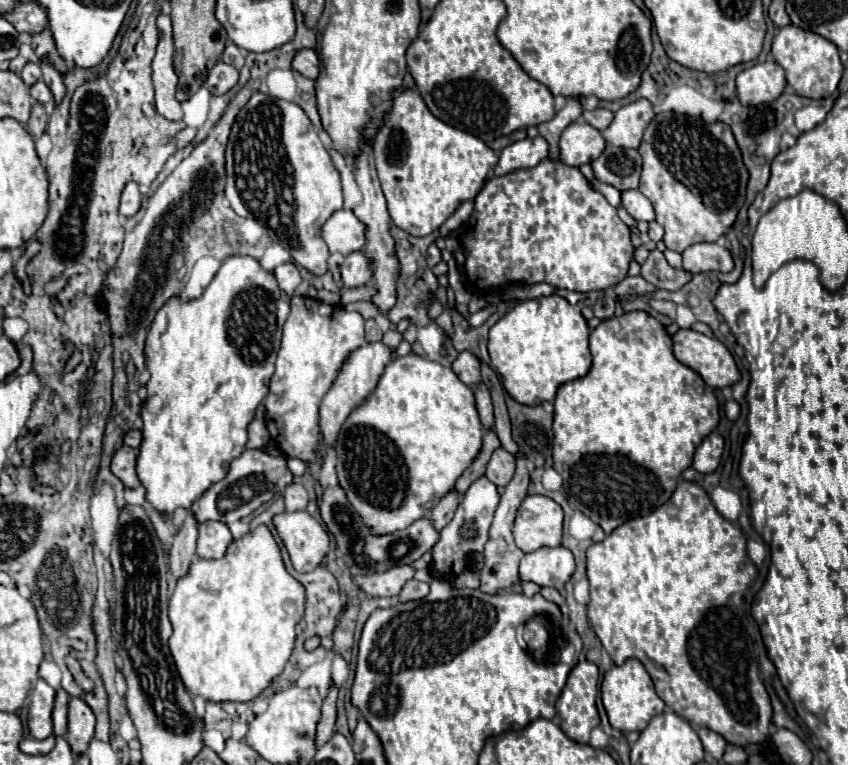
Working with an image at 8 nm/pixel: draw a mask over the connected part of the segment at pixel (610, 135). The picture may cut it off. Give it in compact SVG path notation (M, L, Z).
M636 100L628 106L622 106L612 124L602 132L606 144L620 148L640 148L642 134L650 120L654 118L652 104L648 100Z

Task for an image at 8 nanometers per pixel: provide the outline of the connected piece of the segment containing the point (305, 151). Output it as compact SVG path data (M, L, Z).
M256 92L250 96L246 106L238 112L236 122L230 132L226 146L226 188L224 194L238 216L250 214L264 224L268 236L284 246L296 264L308 268L314 274L324 274L328 270L328 248L320 236L320 226L332 216L332 212L342 208L342 188L340 174L332 164L332 158L318 138L318 132L304 110L288 100L272 98L268 94Z

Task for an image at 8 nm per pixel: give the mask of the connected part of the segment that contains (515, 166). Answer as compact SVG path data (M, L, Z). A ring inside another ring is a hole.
M536 136L534 140L526 138L520 142L514 142L506 146L500 154L500 160L494 168L496 176L506 176L514 170L526 170L538 166L544 158L548 158L548 142L542 136Z

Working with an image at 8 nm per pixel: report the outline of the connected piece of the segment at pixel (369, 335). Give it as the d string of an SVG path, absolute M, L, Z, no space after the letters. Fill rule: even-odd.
M373 319L367 320L365 323L366 340L369 343L381 341L383 332Z

